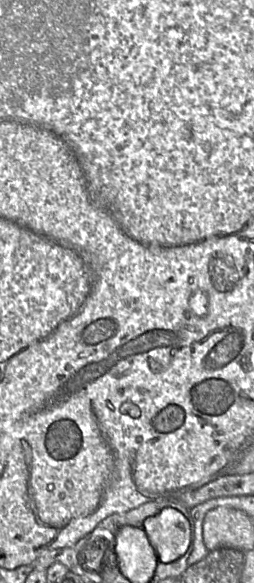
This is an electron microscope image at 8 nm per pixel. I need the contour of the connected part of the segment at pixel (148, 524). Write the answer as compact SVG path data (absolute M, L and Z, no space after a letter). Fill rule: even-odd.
M165 507L158 514L146 518L143 529L158 560L163 563L183 556L192 543L191 523L175 508Z

